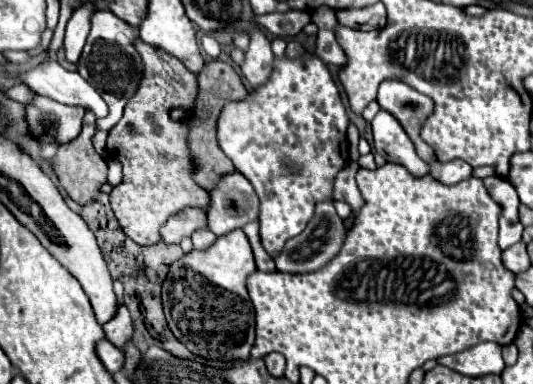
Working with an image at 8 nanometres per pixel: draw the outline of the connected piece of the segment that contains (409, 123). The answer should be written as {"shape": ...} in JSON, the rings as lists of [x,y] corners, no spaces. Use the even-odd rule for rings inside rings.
{"shape":[[[388,79],[380,83],[378,87],[378,105],[388,111],[390,115],[396,115],[408,137],[412,139],[416,153],[426,161],[434,161],[434,151],[428,143],[422,141],[420,129],[428,121],[428,115],[434,113],[434,101],[416,89],[412,89],[406,83],[400,83],[398,79]]]}

